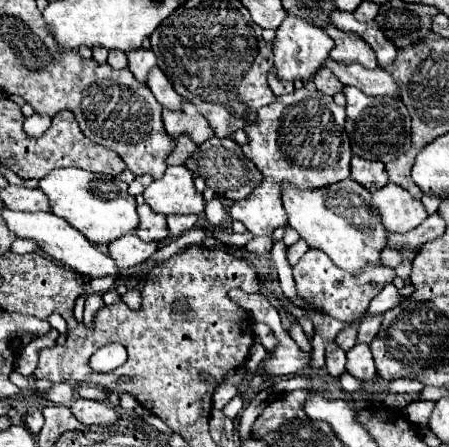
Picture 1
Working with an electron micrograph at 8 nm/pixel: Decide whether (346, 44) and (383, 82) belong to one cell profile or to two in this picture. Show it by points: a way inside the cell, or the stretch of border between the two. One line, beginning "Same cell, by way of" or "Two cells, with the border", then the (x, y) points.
Two cells, with the border (329, 58), (333, 59), (334, 62), (343, 65), (352, 65), (358, 63), (359, 65), (366, 67), (367, 69), (376, 69), (378, 66)

